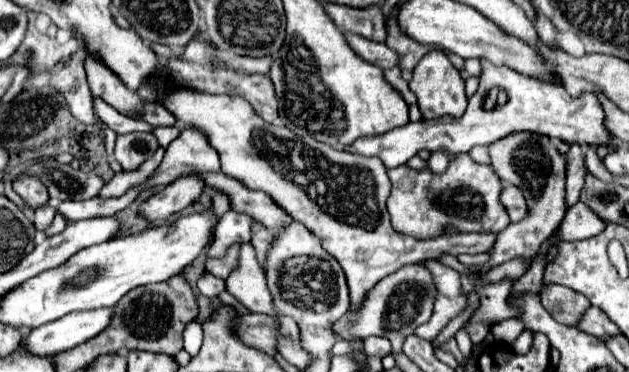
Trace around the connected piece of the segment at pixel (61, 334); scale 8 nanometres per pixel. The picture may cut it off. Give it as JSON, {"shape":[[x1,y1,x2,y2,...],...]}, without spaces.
{"shape":[[99,308,99,310,83,310,67,314,55,322,45,324,43,328,33,328,23,344,29,352,37,356,59,354,71,350,99,332,103,332,113,316,113,308]]}

